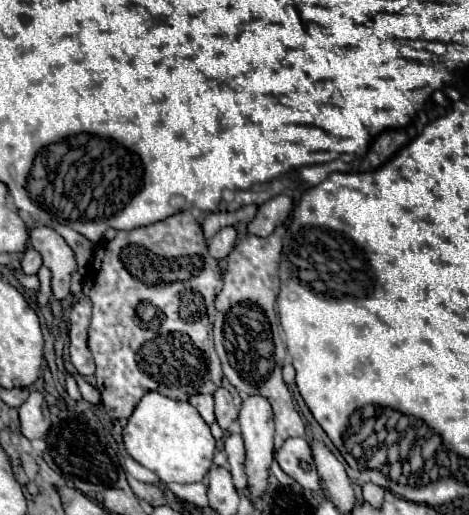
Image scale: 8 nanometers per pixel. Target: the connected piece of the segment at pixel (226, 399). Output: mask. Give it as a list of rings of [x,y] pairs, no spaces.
[[[217,389],[213,393],[213,399],[215,399],[215,417],[217,417],[217,423],[223,431],[227,431],[231,427],[231,423],[237,419],[237,409],[233,407],[231,403],[231,393],[227,389]]]

